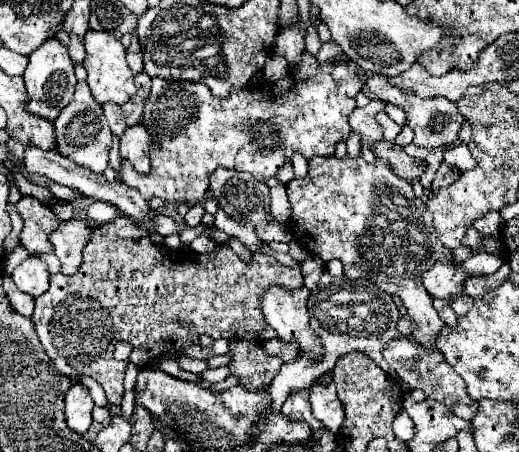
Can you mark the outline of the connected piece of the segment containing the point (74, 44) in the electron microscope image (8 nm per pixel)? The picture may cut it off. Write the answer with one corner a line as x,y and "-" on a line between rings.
58,31
54,37
68,49
68,55
70,55
70,59
72,59
76,65
84,61
84,45
82,45
82,41
72,39
72,35
68,35
68,33
64,33
64,31

